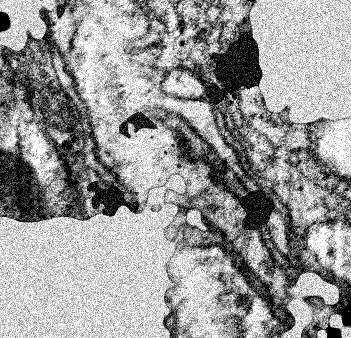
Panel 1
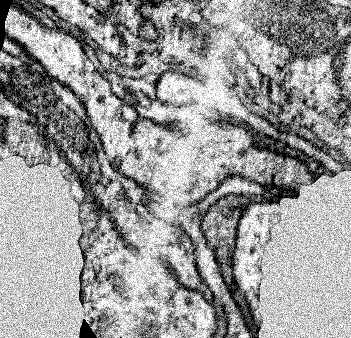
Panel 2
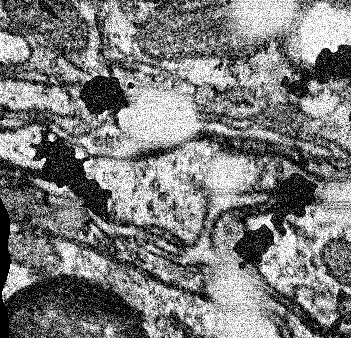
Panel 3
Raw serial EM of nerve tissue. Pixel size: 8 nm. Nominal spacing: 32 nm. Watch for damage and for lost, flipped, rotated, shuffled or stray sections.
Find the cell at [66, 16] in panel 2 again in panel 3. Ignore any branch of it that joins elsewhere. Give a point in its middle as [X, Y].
[20, 96]

